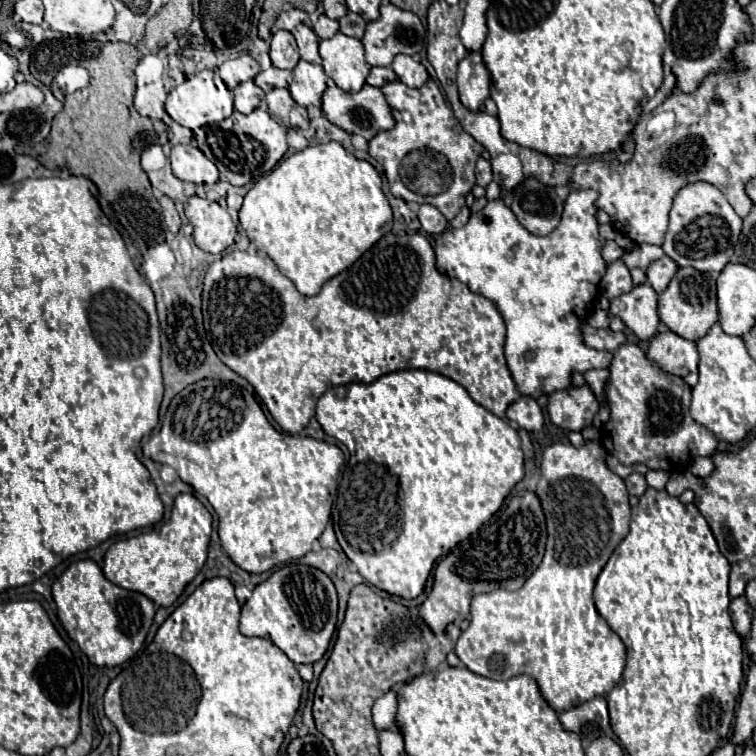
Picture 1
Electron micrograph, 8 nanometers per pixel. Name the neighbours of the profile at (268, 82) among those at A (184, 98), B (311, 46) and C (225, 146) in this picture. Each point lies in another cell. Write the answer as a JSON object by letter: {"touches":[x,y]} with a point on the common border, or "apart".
{"A":"apart","B":"apart","C":"apart"}

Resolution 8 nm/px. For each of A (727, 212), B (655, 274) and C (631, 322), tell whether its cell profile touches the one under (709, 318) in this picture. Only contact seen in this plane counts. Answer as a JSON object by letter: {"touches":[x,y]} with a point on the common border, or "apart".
{"A":{"touches":[697,269]},"B":{"touches":[669,281]},"C":{"touches":[657,308]}}

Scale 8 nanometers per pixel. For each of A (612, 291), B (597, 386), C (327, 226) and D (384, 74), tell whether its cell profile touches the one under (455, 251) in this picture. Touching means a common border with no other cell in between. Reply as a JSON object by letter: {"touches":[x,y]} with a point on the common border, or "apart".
{"A":{"touches":[601,279]},"B":{"touches":[596,369]},"C":"apart","D":"apart"}

